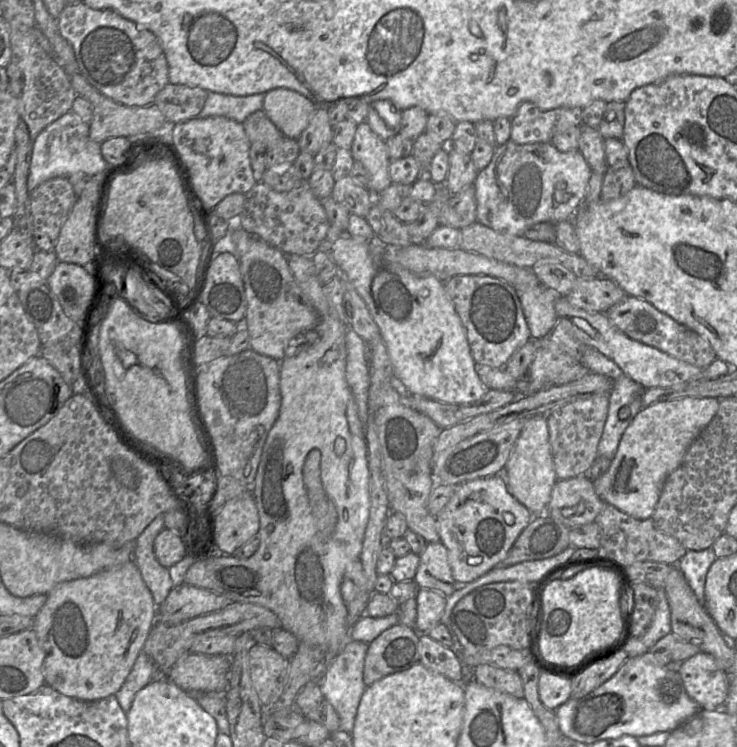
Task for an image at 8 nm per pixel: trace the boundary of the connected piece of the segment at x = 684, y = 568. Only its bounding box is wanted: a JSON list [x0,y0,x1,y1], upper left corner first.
[677,547,716,605]

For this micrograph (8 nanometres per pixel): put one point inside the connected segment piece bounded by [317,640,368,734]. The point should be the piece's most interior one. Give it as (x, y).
(342, 685)

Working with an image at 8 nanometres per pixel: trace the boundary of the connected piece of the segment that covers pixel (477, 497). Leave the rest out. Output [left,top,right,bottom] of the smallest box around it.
[435,474,533,585]

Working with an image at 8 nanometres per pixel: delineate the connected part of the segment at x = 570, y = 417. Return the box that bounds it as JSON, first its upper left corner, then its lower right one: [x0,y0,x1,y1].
[545,393,610,480]

